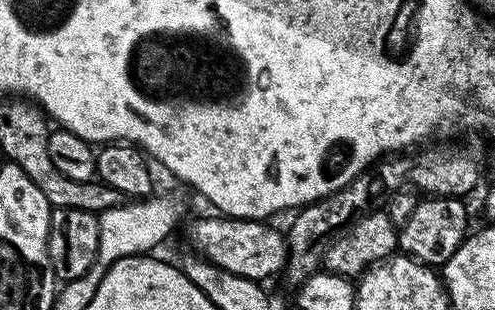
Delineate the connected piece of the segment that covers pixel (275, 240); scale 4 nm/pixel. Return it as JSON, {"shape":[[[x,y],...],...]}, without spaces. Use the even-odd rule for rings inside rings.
{"shape":[[[213,217],[217,218],[197,218],[189,226],[190,247],[196,253],[219,268],[227,268],[227,272],[235,272],[235,276],[247,276],[256,282],[282,273],[289,255],[289,243],[282,231],[280,234],[269,226],[273,224],[256,218]]]}

